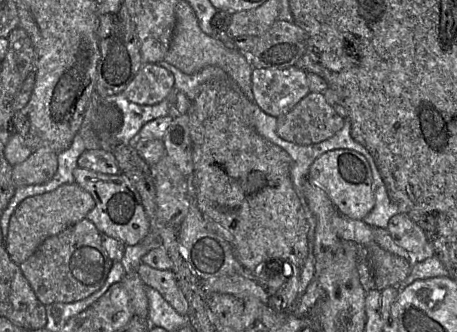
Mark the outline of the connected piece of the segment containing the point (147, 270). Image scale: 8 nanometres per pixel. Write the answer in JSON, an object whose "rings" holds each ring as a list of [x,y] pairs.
{"rings":[[[141,262],[136,272],[144,285],[155,289],[178,314],[187,314],[187,301],[176,282],[172,270],[156,269]]]}

